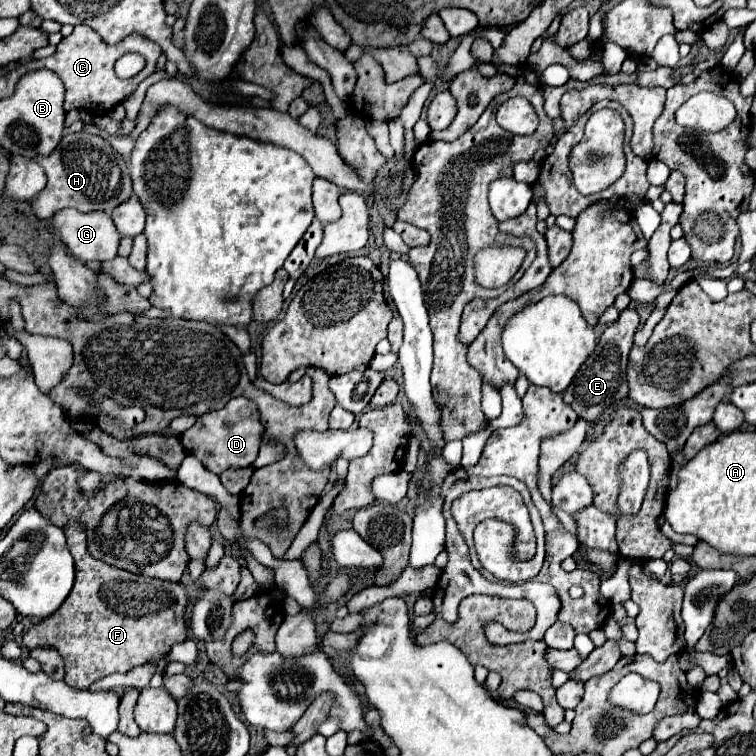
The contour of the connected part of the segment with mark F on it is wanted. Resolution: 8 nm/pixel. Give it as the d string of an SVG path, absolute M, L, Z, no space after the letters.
M78 521L70 523L64 531L76 563L74 587L58 611L24 635L24 645L28 649L56 649L64 659L68 685L88 689L106 675L128 673L152 657L168 653L174 643L188 637L184 619L188 593L182 583L136 575L96 561L86 549L86 535Z

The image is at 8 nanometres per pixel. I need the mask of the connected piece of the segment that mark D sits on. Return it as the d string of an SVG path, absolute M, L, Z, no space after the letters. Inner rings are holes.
M234 397L228 401L228 405L220 411L212 411L208 415L202 415L194 427L190 427L188 431L182 433L182 445L188 453L192 453L194 457L198 457L202 461L202 465L220 475L222 471L226 471L228 467L248 467L254 463L254 459L258 457L258 449L262 443L262 421L256 409L256 403L252 403L246 397ZM242 407L250 407L252 415L248 419L240 417L240 409Z

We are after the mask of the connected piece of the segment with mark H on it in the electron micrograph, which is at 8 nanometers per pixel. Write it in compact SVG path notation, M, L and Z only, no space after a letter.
M86 131L66 133L52 155L38 155L36 161L48 177L48 185L32 201L38 219L52 219L56 211L66 207L78 211L112 211L132 195L132 179L124 157L108 141Z

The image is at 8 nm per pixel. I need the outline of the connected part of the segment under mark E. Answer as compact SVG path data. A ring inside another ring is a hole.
M632 307L624 309L620 313L618 321L604 329L604 333L600 335L600 339L596 343L596 349L592 351L588 361L584 361L584 367L580 367L580 371L576 373L576 377L564 391L564 401L578 413L578 417L582 417L586 421L594 421L600 413L604 413L608 407L612 407L612 403L616 399L628 397L626 365L628 365L628 353L632 349L632 343L634 343L632 337L638 329L638 323L640 323L638 313Z

